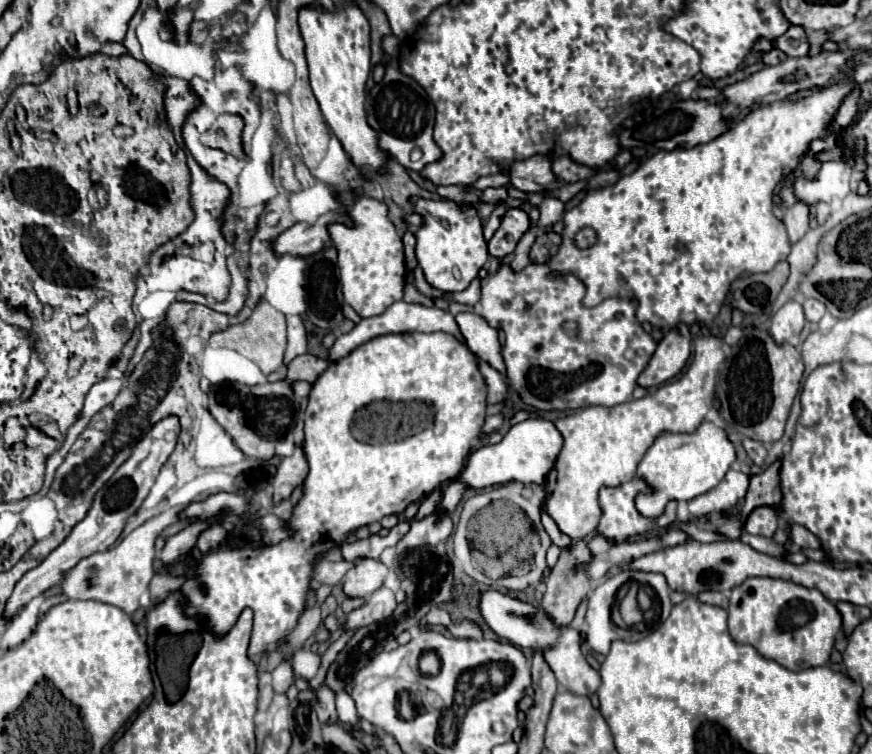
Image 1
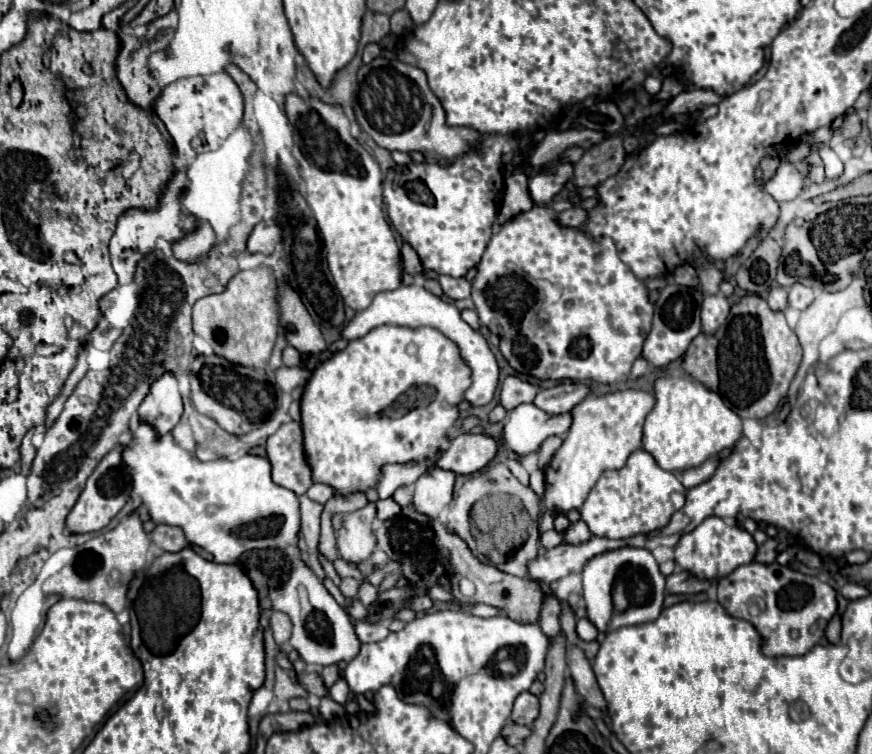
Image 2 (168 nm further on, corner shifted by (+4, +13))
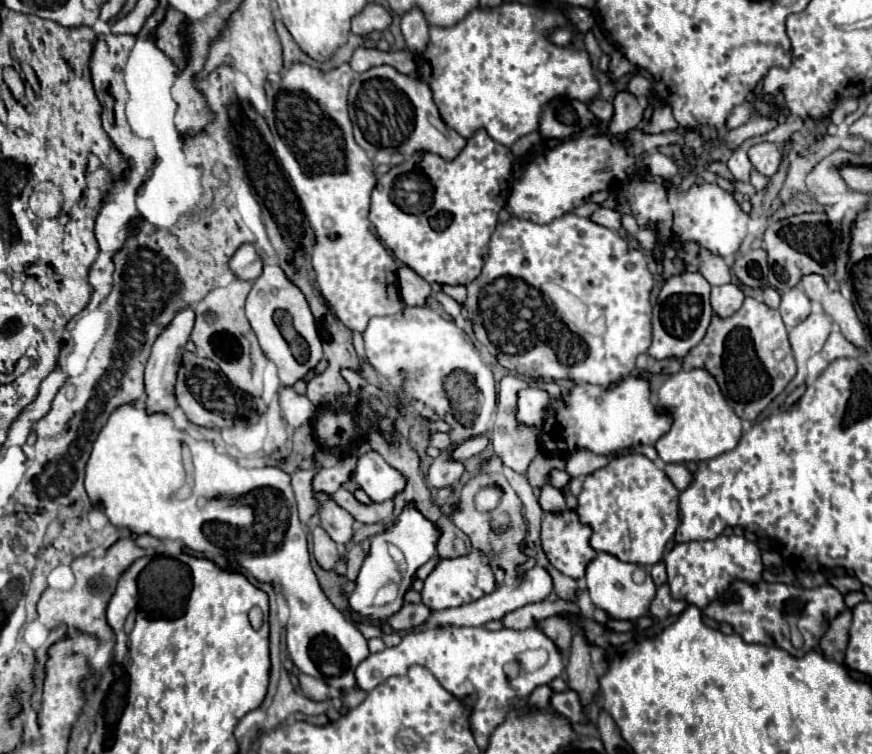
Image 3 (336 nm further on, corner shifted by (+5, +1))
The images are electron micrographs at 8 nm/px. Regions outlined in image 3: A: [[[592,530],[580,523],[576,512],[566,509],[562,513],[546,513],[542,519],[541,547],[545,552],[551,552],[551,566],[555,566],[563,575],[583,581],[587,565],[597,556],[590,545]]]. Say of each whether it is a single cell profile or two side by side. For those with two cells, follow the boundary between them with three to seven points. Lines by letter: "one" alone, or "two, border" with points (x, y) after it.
A: one

